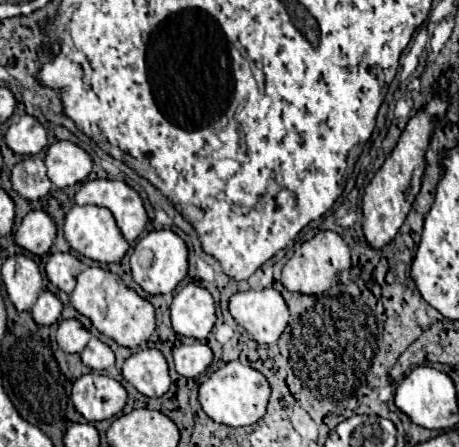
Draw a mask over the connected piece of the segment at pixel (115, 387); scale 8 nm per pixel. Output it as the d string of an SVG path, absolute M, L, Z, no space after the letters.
M91 372L75 380L71 400L87 422L97 422L119 414L127 402L127 392L117 380Z

